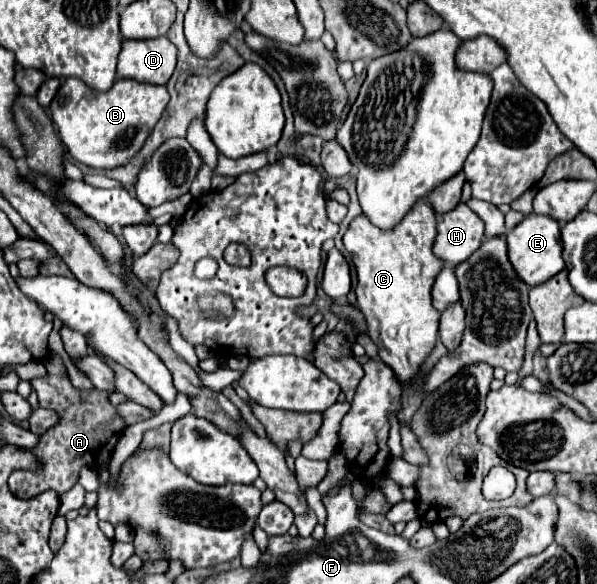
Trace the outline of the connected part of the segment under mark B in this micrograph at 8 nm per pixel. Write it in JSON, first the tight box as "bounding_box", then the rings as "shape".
{"bounding_box":[50,78,170,168],"shape":[[[66,78],[62,86],[58,88],[54,100],[50,102],[50,112],[52,120],[58,126],[60,140],[68,148],[70,156],[90,168],[118,168],[124,166],[132,156],[138,154],[142,148],[144,140],[150,136],[154,124],[160,120],[170,96],[164,86],[154,86],[154,84],[142,84],[138,80],[116,80],[114,86],[108,92],[96,92],[92,88],[86,88],[84,82],[78,78]]]}

